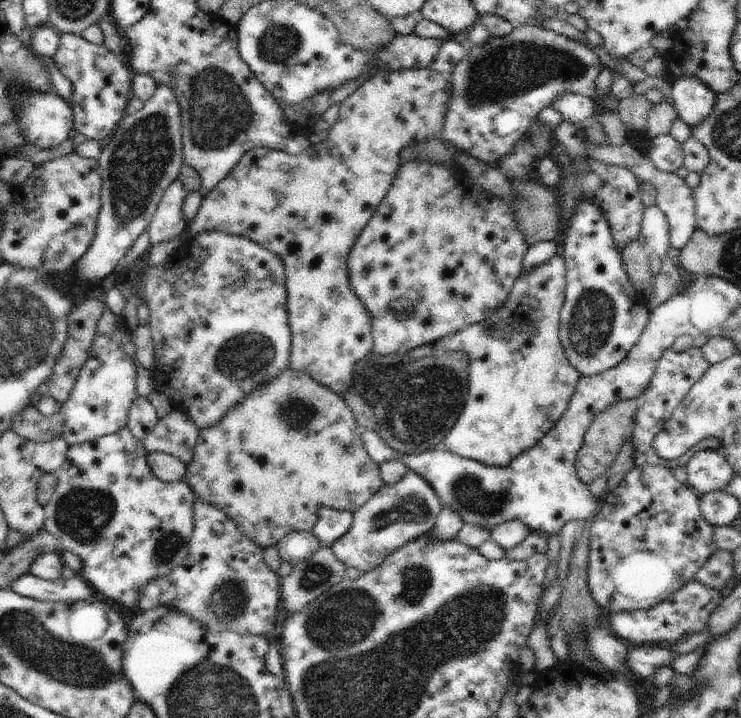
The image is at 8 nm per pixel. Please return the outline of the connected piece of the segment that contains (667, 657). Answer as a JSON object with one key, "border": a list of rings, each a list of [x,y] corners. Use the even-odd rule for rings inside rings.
{"border":[[[660,645],[630,646],[627,665],[641,680],[652,678],[661,666],[672,668],[676,657],[677,654],[671,649],[671,646],[667,648],[661,648]]]}

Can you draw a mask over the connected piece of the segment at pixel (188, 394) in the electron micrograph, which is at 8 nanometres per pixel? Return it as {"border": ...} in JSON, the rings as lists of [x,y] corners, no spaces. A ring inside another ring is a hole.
{"border":[[[202,231],[178,248],[157,267],[148,267],[142,261],[133,271],[139,276],[138,287],[143,292],[143,301],[149,306],[149,327],[153,338],[154,362],[151,371],[154,390],[166,394],[173,410],[182,411],[199,430],[216,426],[233,408],[236,408],[254,389],[274,380],[289,368],[291,357],[291,328],[287,309],[286,273],[283,260],[271,250],[252,242],[248,238],[229,235],[220,231]]]}

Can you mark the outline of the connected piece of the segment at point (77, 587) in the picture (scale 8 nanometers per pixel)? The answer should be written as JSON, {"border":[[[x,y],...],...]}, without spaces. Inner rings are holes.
{"border":[[[30,572],[18,577],[10,589],[25,597],[53,603],[87,601],[92,599],[94,592],[94,588],[84,578],[80,580],[77,574],[70,579],[58,577],[49,581]]]}

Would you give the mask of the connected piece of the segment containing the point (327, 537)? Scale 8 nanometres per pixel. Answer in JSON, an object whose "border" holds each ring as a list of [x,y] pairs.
{"border":[[[322,507],[319,510],[318,522],[311,532],[321,542],[322,548],[331,550],[331,546],[338,539],[341,539],[351,529],[352,525],[353,513]]]}

